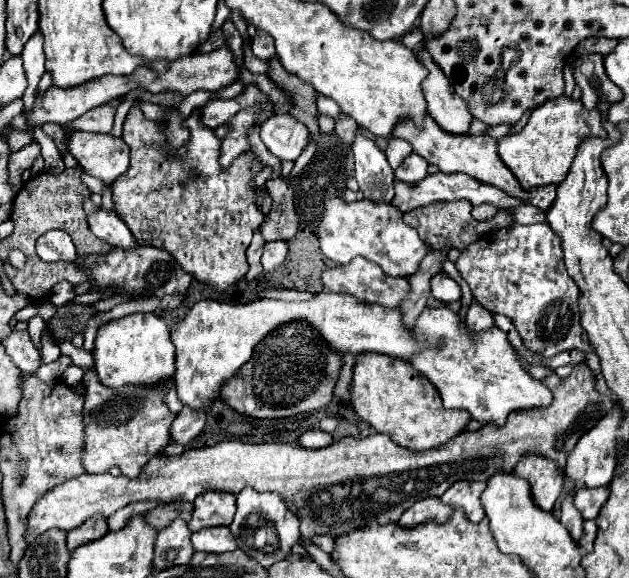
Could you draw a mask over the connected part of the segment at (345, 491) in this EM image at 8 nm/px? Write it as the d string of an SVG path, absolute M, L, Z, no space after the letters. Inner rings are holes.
M579 364L573 368L569 378L559 378L557 374L551 374L541 380L549 390L553 392L553 402L545 410L515 410L509 414L503 426L487 424L477 432L461 432L453 436L449 442L425 450L425 452L413 452L407 448L397 446L387 434L373 434L367 438L343 438L339 442L333 442L327 448L319 450L307 450L295 444L243 444L243 442L219 442L209 448L199 450L185 450L181 456L153 456L147 466L143 466L143 472L137 478L129 476L111 476L105 474L81 474L79 478L67 480L61 486L55 486L45 496L39 498L39 502L33 506L27 530L25 530L25 542L33 544L37 536L41 536L45 530L57 528L57 530L73 530L93 514L111 516L119 508L137 502L137 500L181 500L181 502L193 502L201 492L205 490L225 490L231 494L239 494L245 486L251 486L257 492L277 492L283 496L287 506L295 512L295 516L301 522L301 536L311 542L315 534L329 534L339 536L347 534L355 528L361 528L373 520L379 524L397 522L405 508L409 508L413 502L423 500L425 496L441 496L449 486L453 486L457 480L481 480L487 482L497 472L513 472L517 462L523 456L537 454L553 460L559 470L565 470L565 458L569 450L577 444L581 434L589 432L595 422L607 414L611 408L609 400L603 398L595 390L595 376L587 368L587 364Z

